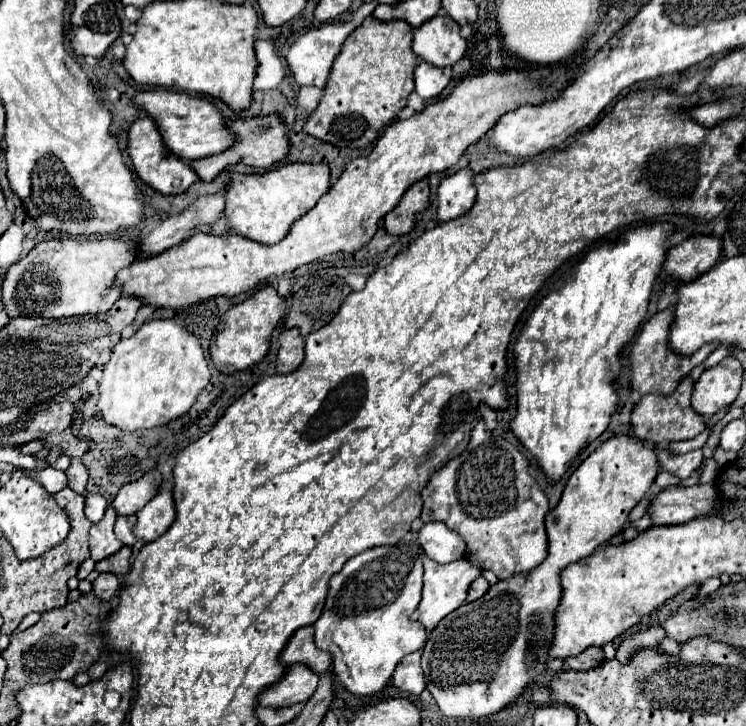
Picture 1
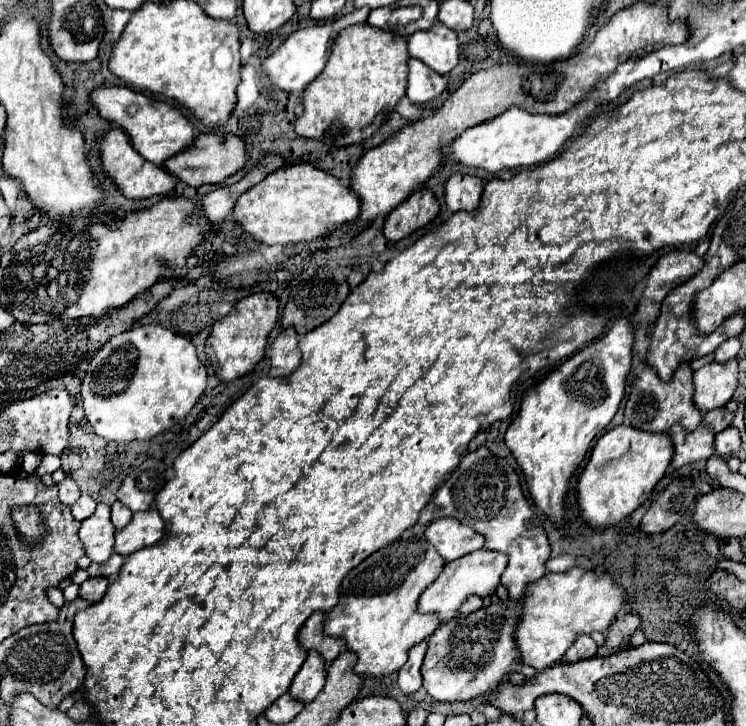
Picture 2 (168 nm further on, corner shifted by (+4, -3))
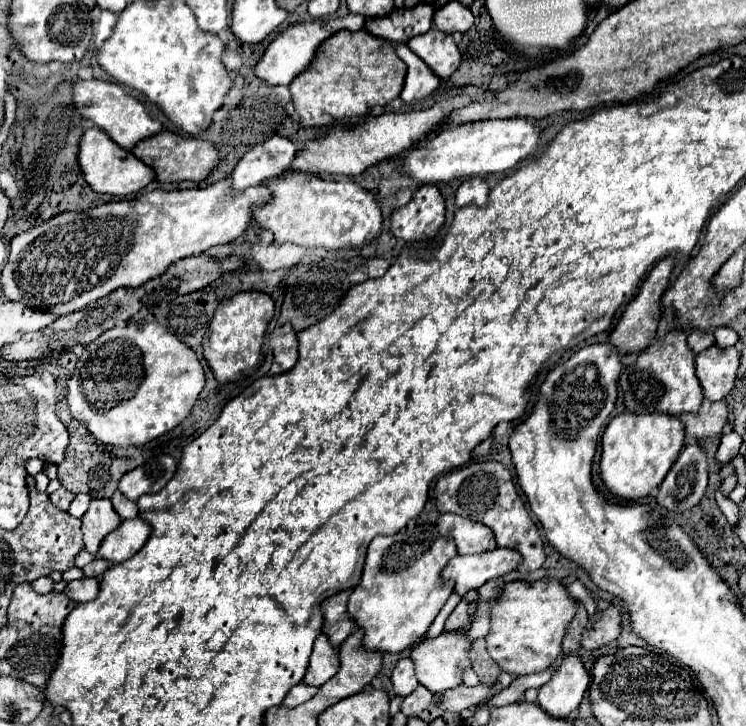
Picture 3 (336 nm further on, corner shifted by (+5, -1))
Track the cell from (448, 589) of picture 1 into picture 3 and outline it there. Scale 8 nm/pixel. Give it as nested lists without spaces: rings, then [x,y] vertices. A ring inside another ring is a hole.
[[[503,547],[479,555],[457,555],[441,571],[441,577],[445,581],[455,581],[453,593],[465,597],[469,591],[479,589],[489,579],[513,571],[519,561],[521,555],[517,555],[517,551]]]

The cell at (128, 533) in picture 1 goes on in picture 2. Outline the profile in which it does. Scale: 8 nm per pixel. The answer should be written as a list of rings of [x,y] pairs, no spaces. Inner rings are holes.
[[[116,501],[112,505],[112,523],[114,523],[114,527],[122,529],[130,523],[130,519],[132,519],[132,511],[126,505],[122,505],[120,501]]]

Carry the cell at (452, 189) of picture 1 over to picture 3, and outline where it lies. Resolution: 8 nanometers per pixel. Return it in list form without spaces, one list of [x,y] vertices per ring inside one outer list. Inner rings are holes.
[[[477,177],[477,179],[465,179],[459,189],[455,191],[455,205],[457,207],[465,207],[465,205],[477,205],[477,207],[485,207],[487,199],[489,199],[489,185],[485,191],[485,179]]]

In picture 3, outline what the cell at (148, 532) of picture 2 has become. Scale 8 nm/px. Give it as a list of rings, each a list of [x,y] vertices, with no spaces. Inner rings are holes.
[[[141,517],[123,521],[115,531],[111,531],[103,539],[97,557],[109,559],[113,563],[121,563],[121,561],[133,557],[145,545],[149,535],[151,535],[151,525],[147,521],[143,521]]]

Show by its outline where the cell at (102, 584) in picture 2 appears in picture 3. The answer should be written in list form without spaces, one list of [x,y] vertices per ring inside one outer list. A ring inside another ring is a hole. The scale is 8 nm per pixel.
[[[83,577],[79,581],[71,581],[65,589],[65,595],[69,595],[77,603],[93,601],[99,593],[99,581],[95,577]]]

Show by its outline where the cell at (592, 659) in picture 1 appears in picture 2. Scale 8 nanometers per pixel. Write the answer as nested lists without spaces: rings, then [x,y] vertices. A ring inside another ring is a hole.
[[[578,635],[578,641],[574,641],[574,645],[566,651],[564,659],[568,663],[578,663],[584,659],[592,659],[596,655],[598,645],[594,643],[594,639],[590,635]]]

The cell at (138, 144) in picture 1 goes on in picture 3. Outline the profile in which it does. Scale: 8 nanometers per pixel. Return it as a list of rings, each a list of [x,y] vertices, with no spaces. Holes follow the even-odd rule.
[[[89,127],[85,135],[81,137],[79,167],[87,183],[93,187],[93,191],[107,193],[107,195],[119,195],[119,197],[133,195],[157,179],[153,169],[141,163],[141,159],[137,159],[131,151],[125,151],[123,147],[119,147],[103,129],[97,129],[97,127]]]

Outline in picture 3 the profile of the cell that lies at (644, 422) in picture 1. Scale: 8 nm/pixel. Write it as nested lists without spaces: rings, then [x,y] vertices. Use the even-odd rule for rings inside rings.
[[[671,331],[663,341],[649,345],[649,349],[643,351],[633,365],[623,369],[619,383],[623,389],[623,403],[631,413],[667,413],[679,417],[683,413],[697,413],[703,401],[701,385],[695,379],[695,355],[687,347],[687,335],[683,331]]]

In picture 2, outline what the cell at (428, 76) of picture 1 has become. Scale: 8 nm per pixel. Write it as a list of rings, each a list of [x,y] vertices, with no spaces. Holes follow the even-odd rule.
[[[408,59],[408,89],[406,97],[412,103],[426,103],[446,89],[446,79],[418,59]]]

